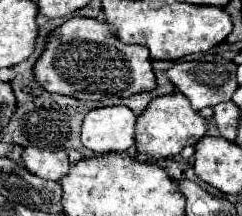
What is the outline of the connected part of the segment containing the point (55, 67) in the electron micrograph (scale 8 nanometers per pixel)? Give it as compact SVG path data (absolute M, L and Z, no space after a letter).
M73 17L55 29L47 39L43 55L37 59L33 73L37 83L49 93L103 103L107 99L125 99L157 87L149 49L117 41L109 23L89 17Z

